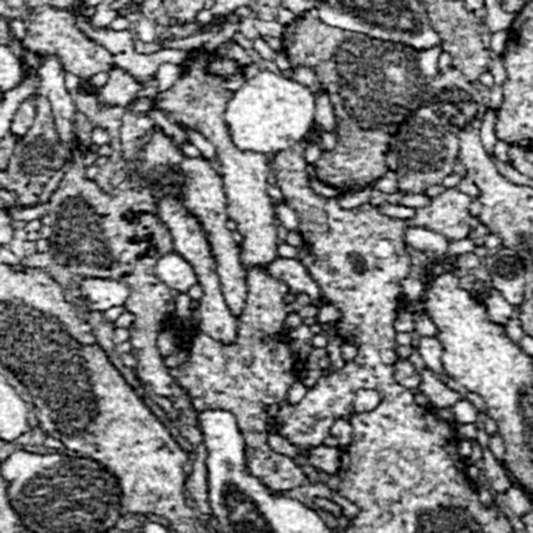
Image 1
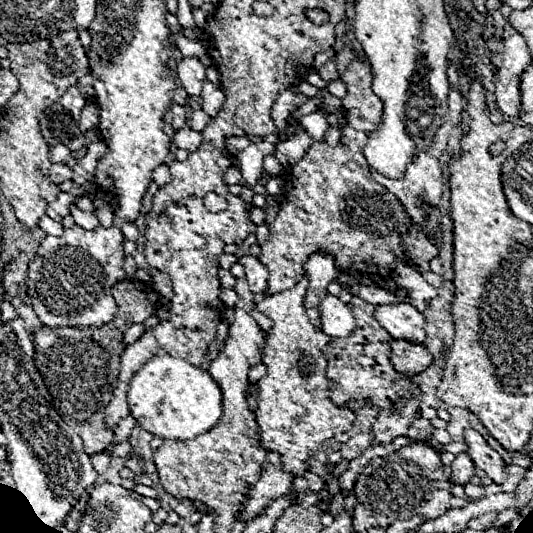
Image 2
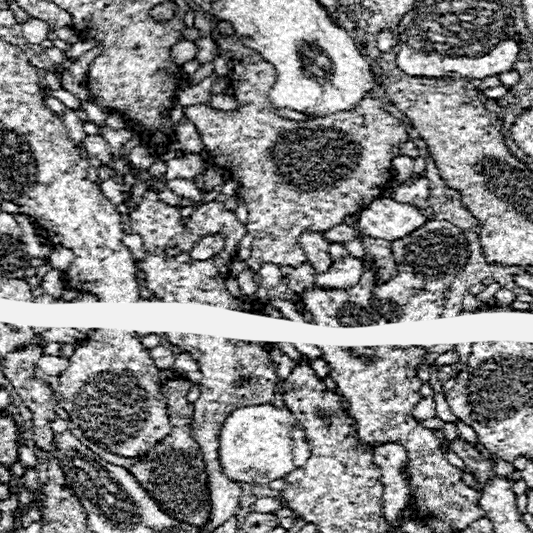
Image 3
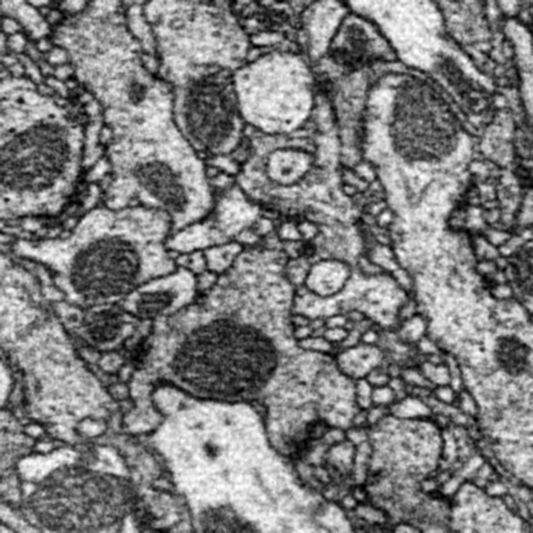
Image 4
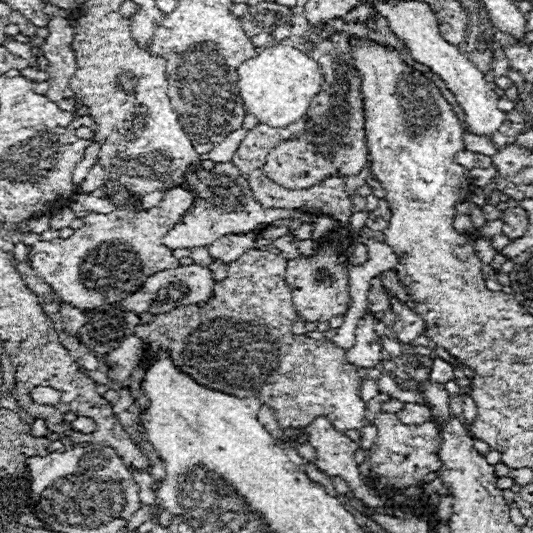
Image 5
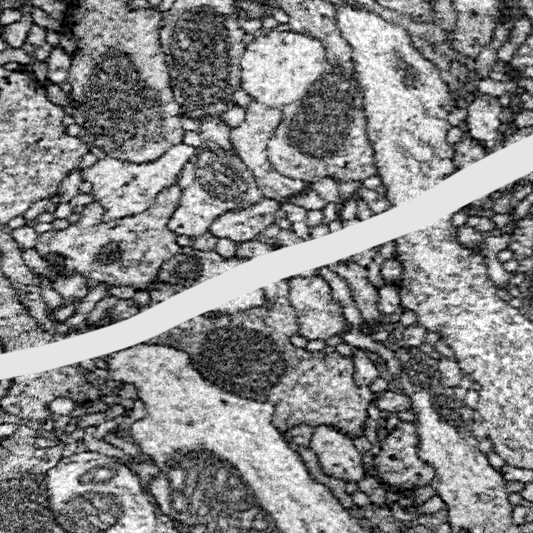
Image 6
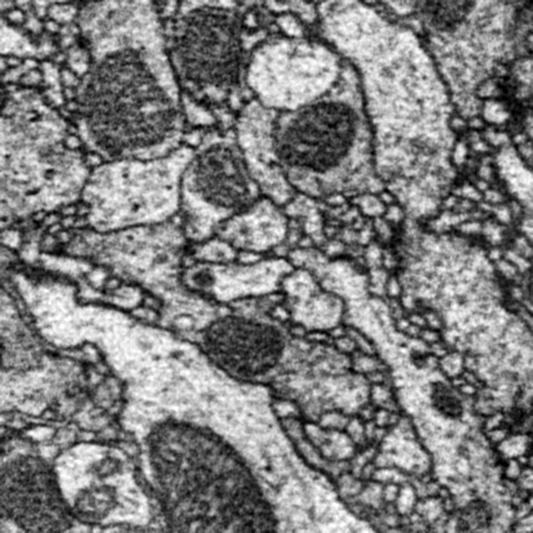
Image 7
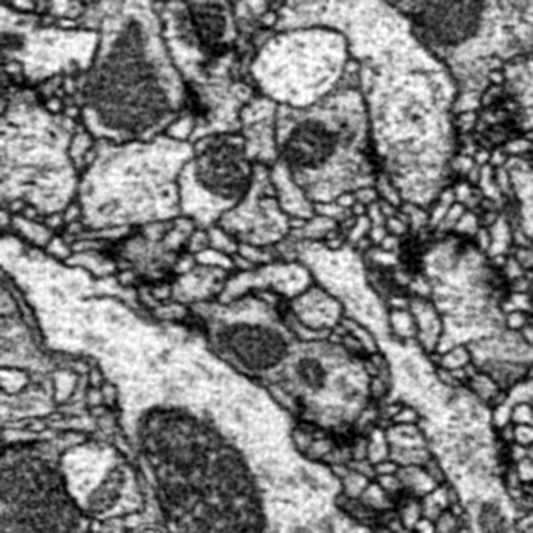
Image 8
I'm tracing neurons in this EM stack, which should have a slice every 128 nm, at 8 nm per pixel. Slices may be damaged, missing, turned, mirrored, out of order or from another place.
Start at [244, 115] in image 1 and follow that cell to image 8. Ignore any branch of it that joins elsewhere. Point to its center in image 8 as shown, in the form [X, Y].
[299, 67]

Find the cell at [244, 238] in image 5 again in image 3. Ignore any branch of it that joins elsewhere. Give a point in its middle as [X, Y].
[315, 246]

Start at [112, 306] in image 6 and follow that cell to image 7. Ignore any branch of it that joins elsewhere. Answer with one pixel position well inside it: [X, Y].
[147, 315]

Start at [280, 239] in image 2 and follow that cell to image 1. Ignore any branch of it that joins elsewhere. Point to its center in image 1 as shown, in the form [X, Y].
[256, 371]

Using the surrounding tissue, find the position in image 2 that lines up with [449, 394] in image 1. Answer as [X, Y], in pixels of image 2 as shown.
[187, 59]

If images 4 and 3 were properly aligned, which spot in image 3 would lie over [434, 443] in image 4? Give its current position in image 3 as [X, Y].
[99, 79]

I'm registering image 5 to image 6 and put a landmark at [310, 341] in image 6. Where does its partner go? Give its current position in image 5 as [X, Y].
[305, 329]

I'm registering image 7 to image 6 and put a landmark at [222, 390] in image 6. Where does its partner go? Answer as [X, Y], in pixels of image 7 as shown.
[218, 380]

